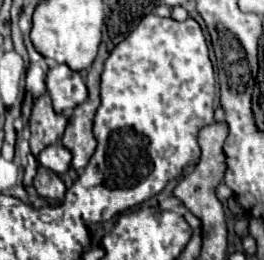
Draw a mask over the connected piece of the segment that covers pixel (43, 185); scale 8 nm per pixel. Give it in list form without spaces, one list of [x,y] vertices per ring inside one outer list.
[[[36,177],[34,187],[42,197],[52,199],[52,201],[62,201],[66,193],[66,187],[58,177]]]

